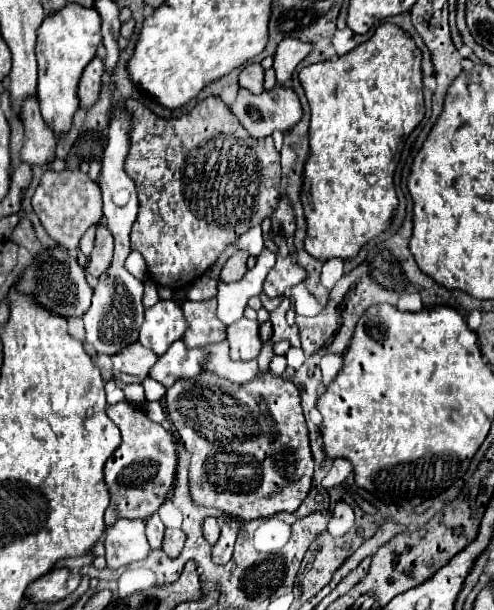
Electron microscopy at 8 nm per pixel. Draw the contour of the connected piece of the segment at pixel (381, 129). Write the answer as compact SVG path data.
M382 23L376 33L362 45L358 45L356 49L352 49L350 53L338 57L336 61L322 61L322 63L314 63L310 67L304 67L300 71L300 81L302 87L306 91L308 103L310 103L310 111L312 111L312 119L310 119L310 159L306 161L304 167L304 191L302 191L302 203L312 207L304 207L306 211L306 219L308 219L308 237L306 237L306 251L316 257L316 259L332 259L332 257L342 257L342 259L352 259L358 255L358 251L374 237L378 237L382 231L386 231L394 219L394 213L398 209L398 197L396 197L396 189L394 189L394 171L396 165L400 161L400 153L404 149L406 143L406 135L410 135L418 123L424 119L424 95L422 95L422 53L416 47L416 43L410 39L410 35L406 35L398 25L392 23Z

